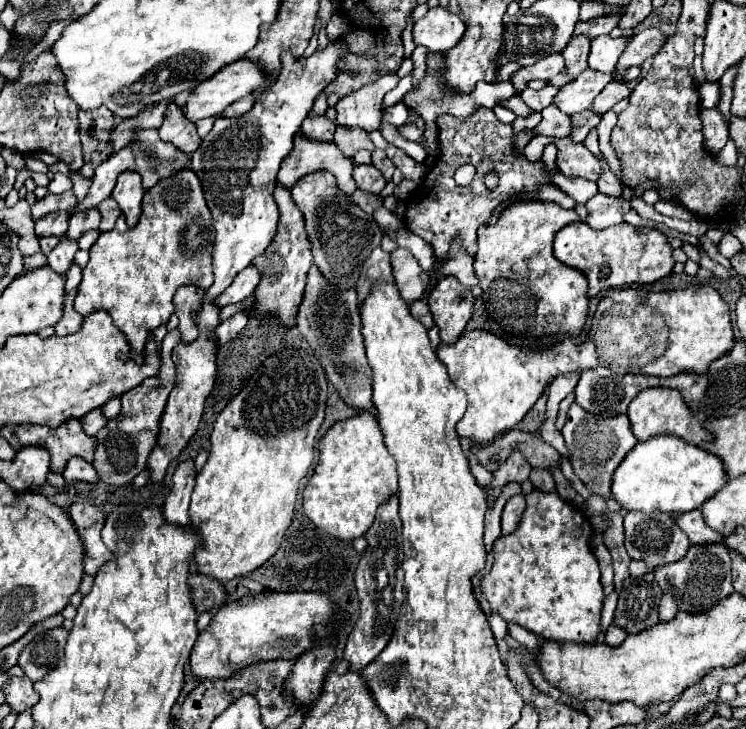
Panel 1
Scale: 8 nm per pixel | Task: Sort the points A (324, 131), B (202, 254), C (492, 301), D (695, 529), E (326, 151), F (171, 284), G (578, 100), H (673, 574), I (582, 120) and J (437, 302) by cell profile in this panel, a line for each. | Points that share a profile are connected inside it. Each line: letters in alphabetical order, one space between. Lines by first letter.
A
B F
C
D
E
G
H
I
J

